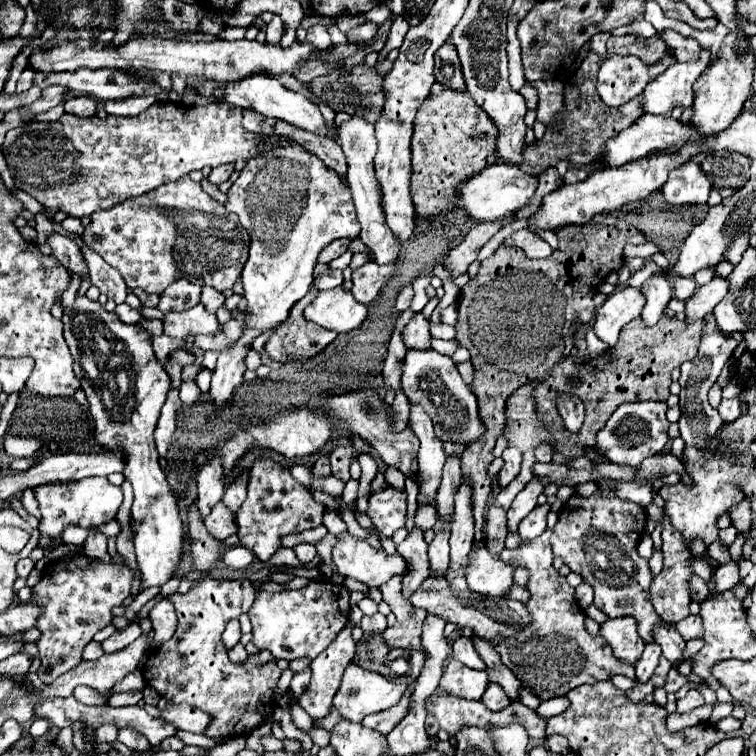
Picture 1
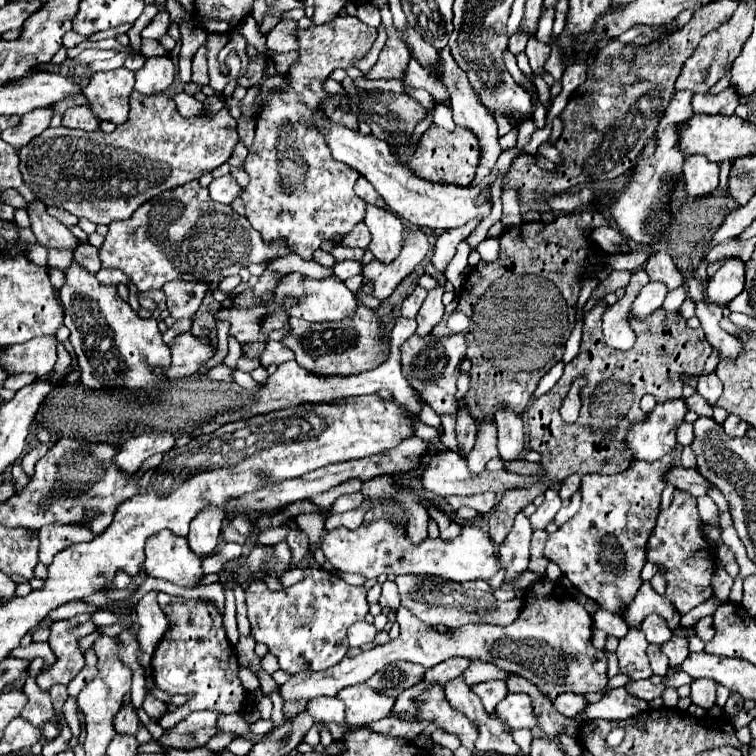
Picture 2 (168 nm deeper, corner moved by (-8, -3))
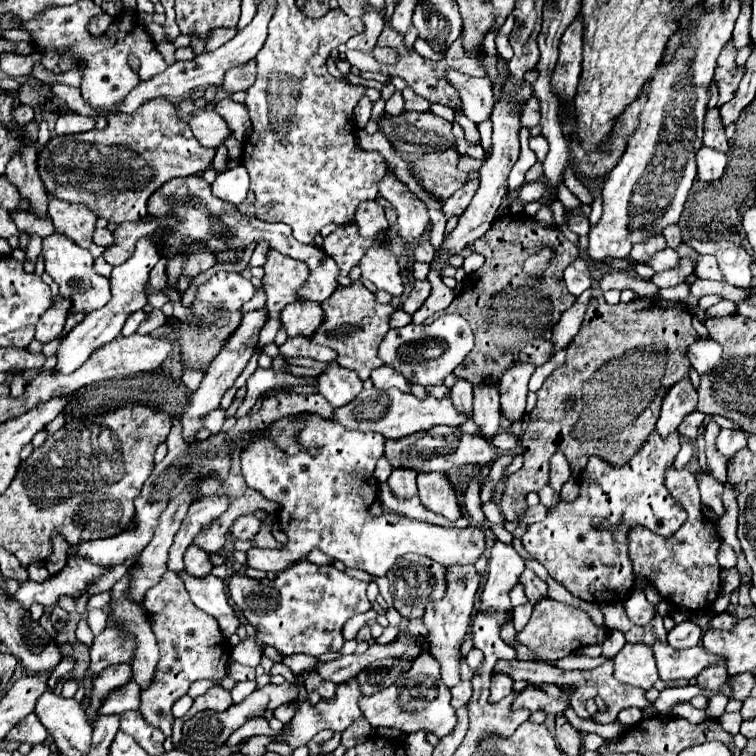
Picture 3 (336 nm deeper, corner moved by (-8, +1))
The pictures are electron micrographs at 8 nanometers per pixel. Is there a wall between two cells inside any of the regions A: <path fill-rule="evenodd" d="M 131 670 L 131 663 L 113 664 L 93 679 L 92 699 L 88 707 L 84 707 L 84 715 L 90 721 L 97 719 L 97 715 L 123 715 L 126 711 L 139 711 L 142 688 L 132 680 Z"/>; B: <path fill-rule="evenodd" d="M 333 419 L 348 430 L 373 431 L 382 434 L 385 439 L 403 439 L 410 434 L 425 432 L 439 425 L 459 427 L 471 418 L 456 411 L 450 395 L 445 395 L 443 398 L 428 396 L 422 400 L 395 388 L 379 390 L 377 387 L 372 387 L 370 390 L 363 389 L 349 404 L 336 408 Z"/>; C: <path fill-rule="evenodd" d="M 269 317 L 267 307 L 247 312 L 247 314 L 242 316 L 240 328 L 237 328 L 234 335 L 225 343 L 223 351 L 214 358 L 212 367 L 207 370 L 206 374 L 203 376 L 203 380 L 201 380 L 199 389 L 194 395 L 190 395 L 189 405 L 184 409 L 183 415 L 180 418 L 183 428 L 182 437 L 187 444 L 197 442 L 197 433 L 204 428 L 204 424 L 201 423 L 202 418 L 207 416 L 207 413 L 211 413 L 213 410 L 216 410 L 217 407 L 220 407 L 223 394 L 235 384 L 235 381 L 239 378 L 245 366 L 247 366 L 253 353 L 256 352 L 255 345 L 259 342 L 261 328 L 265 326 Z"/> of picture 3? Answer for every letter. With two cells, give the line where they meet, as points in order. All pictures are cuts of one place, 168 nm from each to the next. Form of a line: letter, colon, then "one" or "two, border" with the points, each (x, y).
A: two, border (131, 678), (128, 682), (117, 686), (105, 697), (97, 709), (98, 714)
B: one
C: one

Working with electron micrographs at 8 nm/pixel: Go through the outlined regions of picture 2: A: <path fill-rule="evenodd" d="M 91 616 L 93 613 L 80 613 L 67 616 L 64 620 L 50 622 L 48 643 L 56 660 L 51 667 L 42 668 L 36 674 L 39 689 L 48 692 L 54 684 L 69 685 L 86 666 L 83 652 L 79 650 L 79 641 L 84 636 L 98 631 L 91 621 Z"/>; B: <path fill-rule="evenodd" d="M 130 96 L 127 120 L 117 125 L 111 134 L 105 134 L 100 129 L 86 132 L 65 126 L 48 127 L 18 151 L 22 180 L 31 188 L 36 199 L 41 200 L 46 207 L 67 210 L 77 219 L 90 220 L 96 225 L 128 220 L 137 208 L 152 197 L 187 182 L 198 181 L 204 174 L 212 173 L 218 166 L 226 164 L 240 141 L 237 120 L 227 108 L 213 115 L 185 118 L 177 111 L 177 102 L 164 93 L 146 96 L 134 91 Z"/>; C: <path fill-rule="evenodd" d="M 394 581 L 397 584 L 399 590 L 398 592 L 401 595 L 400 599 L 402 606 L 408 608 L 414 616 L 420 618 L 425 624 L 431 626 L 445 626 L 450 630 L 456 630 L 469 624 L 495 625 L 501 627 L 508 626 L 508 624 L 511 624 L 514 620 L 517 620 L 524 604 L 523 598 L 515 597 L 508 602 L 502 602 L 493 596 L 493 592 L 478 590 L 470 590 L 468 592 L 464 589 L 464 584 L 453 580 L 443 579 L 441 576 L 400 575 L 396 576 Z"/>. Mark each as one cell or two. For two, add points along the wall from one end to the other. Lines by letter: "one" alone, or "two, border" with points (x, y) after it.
A: one
B: one
C: one

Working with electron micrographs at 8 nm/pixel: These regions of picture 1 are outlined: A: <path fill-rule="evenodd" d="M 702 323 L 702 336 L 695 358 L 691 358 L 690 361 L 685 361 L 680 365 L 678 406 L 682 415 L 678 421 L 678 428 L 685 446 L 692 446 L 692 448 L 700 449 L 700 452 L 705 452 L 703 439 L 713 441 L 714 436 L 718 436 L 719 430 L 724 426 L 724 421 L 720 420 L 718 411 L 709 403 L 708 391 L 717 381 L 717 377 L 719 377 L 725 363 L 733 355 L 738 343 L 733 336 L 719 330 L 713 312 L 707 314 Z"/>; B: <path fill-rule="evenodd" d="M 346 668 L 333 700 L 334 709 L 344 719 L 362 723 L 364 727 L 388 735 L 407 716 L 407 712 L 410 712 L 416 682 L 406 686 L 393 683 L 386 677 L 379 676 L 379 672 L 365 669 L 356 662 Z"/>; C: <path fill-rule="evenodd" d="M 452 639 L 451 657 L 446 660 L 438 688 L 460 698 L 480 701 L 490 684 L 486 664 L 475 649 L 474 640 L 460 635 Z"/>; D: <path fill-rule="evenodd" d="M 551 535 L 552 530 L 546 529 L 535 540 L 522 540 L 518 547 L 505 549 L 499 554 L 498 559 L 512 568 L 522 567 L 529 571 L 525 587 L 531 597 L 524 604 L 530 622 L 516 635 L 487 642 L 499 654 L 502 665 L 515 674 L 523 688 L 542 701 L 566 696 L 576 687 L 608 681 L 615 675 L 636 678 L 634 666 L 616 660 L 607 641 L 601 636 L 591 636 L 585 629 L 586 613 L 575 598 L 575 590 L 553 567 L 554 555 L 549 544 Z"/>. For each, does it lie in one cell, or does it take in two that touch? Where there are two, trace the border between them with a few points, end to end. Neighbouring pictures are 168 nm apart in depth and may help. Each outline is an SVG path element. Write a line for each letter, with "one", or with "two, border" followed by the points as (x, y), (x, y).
A: one
B: two, border (406, 686), (394, 704), (379, 712), (367, 714), (362, 719), (362, 722)
C: two, border (450, 657), (455, 658), (470, 668), (485, 670)
D: one

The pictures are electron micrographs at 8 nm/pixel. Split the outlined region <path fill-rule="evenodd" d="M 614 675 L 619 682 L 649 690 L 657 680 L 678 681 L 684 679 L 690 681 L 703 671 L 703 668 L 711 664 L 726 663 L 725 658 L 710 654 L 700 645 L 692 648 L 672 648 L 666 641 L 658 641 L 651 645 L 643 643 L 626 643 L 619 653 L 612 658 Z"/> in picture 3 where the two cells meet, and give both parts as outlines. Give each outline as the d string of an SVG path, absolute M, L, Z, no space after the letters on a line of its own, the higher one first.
M658 641L650 645L656 660L656 668L660 680L678 681L684 679L690 681L703 671L703 668L711 664L726 663L725 658L710 654L700 645L692 648L672 648L666 641Z
M626 643L612 660L615 678L623 684L646 691L660 679L650 645Z

